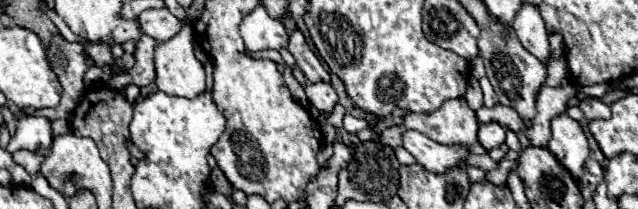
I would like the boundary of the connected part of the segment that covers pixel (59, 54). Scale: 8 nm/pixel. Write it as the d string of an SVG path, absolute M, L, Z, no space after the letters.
M58 33L52 37L46 55L48 55L48 63L52 65L62 85L62 99L58 107L36 109L34 115L46 119L68 119L86 91L84 73L88 71L88 63L86 63L88 53L82 43L70 43Z

